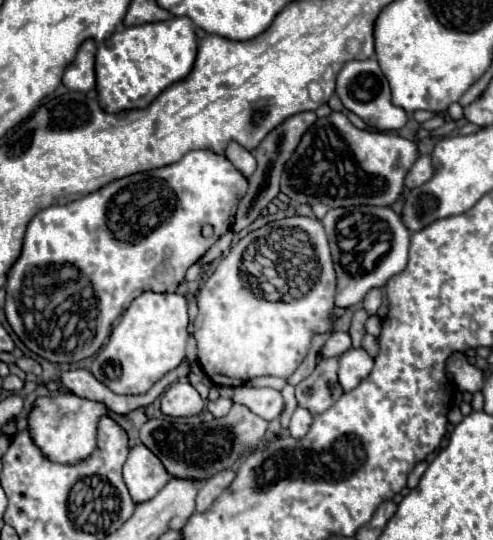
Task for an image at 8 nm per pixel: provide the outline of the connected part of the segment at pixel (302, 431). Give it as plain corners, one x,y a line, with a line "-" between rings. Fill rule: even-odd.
295,409
293,415
291,415
291,423
289,423
289,435
295,437
295,439
301,439
309,433
309,427
311,427
311,413
307,413
307,409

